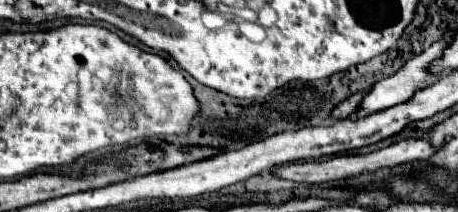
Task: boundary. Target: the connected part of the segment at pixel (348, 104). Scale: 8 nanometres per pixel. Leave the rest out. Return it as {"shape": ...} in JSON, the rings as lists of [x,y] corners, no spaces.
{"shape":[[[359,93],[359,95],[353,95],[351,99],[343,101],[339,107],[335,107],[335,115],[331,115],[331,117],[341,119],[343,115],[351,115],[351,111],[355,111],[355,103],[359,103],[359,99],[363,99],[363,95],[365,95],[365,93]]]}

